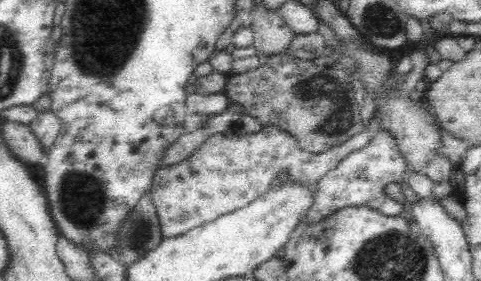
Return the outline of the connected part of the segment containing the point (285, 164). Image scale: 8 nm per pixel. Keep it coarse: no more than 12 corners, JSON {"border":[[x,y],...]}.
{"border":[[236,125],[151,177],[163,236],[254,200],[319,181],[377,131],[316,154]]}

